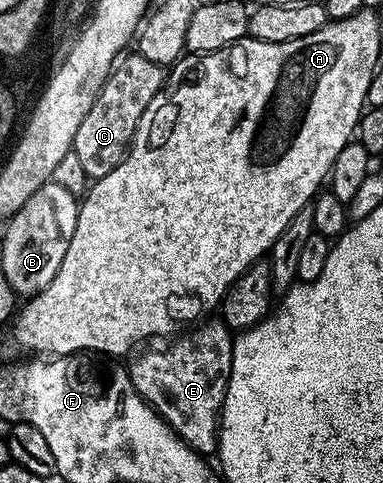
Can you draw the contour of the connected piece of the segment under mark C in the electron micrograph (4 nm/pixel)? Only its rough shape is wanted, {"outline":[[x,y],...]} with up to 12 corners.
{"outline":[[115,64],[72,151],[86,175],[116,171],[167,66]]}

